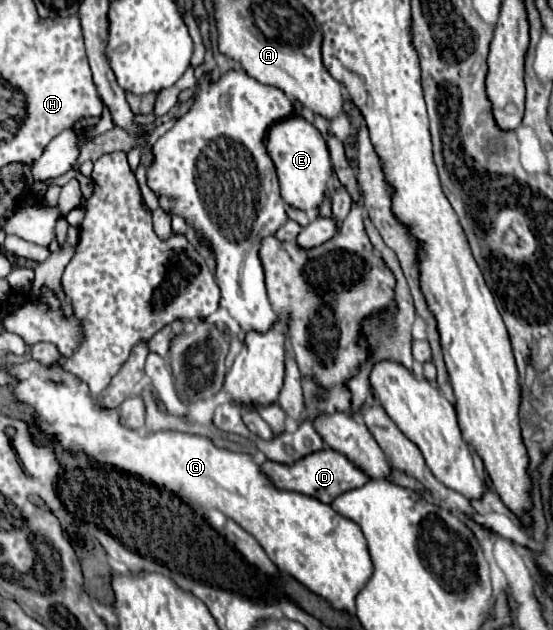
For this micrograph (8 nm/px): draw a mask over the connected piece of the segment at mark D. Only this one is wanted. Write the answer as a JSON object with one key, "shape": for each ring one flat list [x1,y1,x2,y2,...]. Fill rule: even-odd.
{"shape":[[326,447,322,451,316,451,316,453,310,453,298,461,294,461,292,465,284,465,284,463,278,463,278,461,270,461,266,459,262,465,260,465,262,473,272,481,272,485,276,489,286,489,286,491,298,491,302,495,308,495,308,497,314,497,322,503,332,503,338,495,350,491,350,489,356,489,356,487,362,487,368,477,356,469,344,455,340,455,338,451]]}

